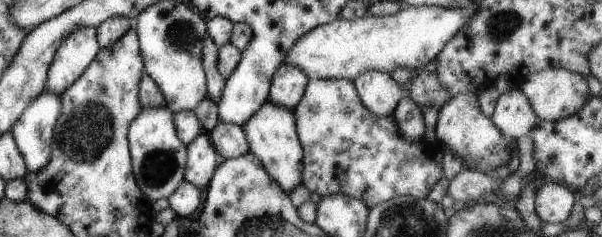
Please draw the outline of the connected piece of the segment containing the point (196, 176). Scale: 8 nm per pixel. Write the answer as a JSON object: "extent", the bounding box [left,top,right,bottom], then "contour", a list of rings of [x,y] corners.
{"extent":[184,132,219,189],"contour":[[[207,132],[198,133],[186,144],[184,179],[197,189],[205,187],[219,160]]]}

